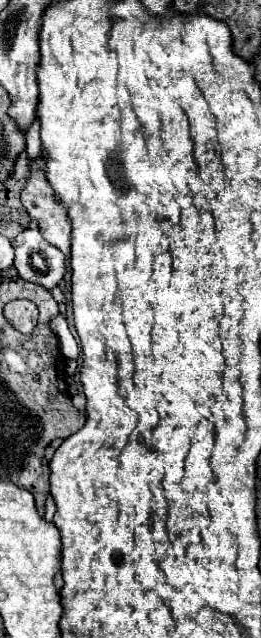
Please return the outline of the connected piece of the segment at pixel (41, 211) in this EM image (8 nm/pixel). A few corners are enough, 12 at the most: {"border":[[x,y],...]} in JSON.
{"border":[[43,150],[21,202],[43,238],[71,256],[67,208],[47,182]]}

